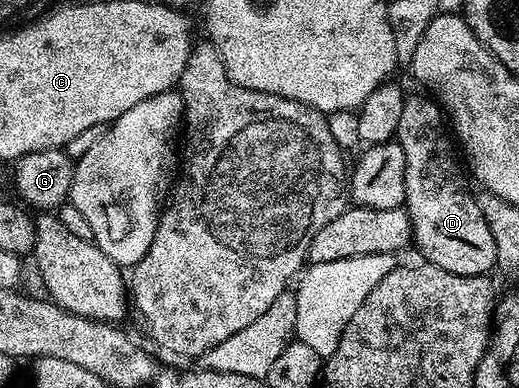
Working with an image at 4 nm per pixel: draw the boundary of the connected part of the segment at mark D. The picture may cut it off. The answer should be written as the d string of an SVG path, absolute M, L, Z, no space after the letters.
M423 92L418 93L408 93L404 97L401 124L397 135L397 141L405 152L405 209L411 221L414 249L417 248L423 253L424 263L437 268L445 268L445 272L453 272L457 276L490 275L496 269L495 257L497 256L497 244L493 240L493 232L489 232L489 224L481 212L478 197L474 193L471 195L471 190L467 187L468 179L465 177L464 167L445 129L444 111L434 97Z

